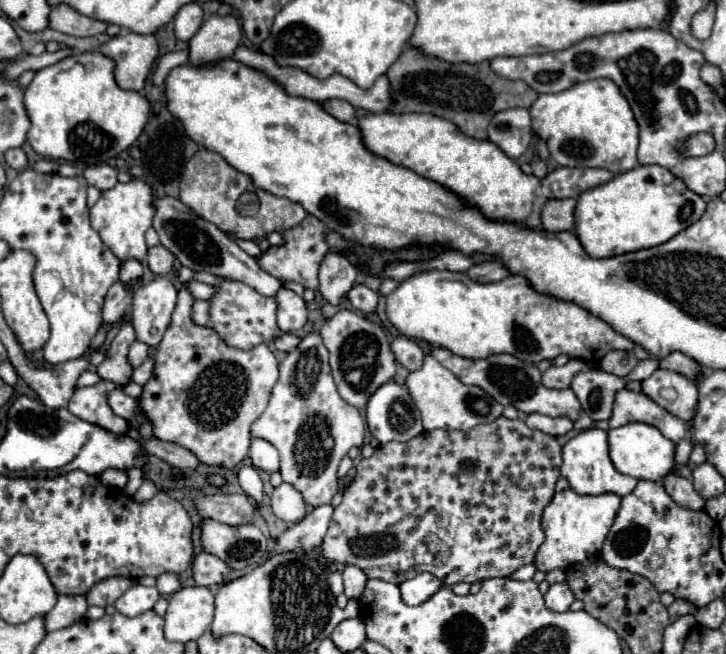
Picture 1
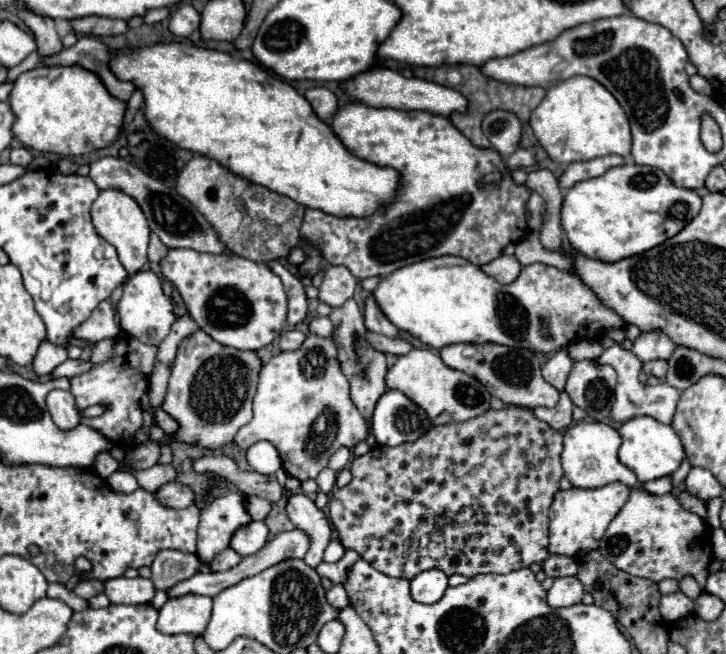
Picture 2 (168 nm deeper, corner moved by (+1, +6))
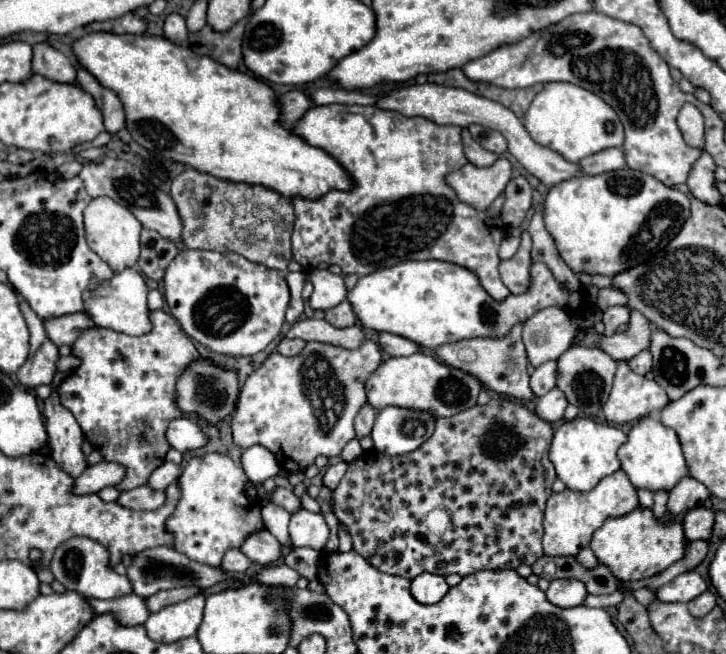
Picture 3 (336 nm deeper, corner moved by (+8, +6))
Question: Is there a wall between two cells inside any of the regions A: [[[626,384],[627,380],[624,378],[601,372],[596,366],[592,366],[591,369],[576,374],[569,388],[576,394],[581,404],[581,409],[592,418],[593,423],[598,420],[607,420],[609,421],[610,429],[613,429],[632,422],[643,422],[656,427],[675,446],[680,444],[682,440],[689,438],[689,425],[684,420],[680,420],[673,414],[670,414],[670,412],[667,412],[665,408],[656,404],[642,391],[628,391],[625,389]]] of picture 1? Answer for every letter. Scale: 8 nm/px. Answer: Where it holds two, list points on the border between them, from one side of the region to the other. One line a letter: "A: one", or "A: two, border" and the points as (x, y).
A: two, border (624, 389), (621, 389), (615, 395), (609, 420)

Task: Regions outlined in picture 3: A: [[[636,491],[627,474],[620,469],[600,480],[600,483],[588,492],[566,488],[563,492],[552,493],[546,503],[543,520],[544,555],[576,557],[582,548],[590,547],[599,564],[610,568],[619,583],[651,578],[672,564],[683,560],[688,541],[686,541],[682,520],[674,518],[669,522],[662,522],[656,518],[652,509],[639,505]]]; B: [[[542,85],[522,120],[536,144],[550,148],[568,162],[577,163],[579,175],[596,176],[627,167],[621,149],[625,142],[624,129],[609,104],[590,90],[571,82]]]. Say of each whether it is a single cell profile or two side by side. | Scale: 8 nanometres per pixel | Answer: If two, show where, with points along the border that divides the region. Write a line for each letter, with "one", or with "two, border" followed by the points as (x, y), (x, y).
A: two, border (639, 505), (622, 515), (609, 517), (593, 533), (589, 540), (589, 546)
B: two, border (620, 148), (606, 147), (586, 155), (577, 163)

